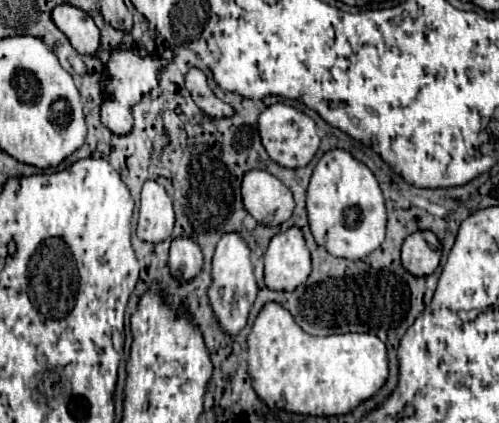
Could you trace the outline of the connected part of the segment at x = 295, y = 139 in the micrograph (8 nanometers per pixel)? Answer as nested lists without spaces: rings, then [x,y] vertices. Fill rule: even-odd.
[[[274,103],[260,113],[258,131],[262,137],[262,145],[268,151],[270,159],[274,159],[282,167],[292,167],[292,169],[306,167],[312,161],[312,157],[316,155],[318,145],[320,145],[320,137],[316,133],[314,119],[308,117],[306,113],[298,111],[296,107],[284,105],[284,103]]]

